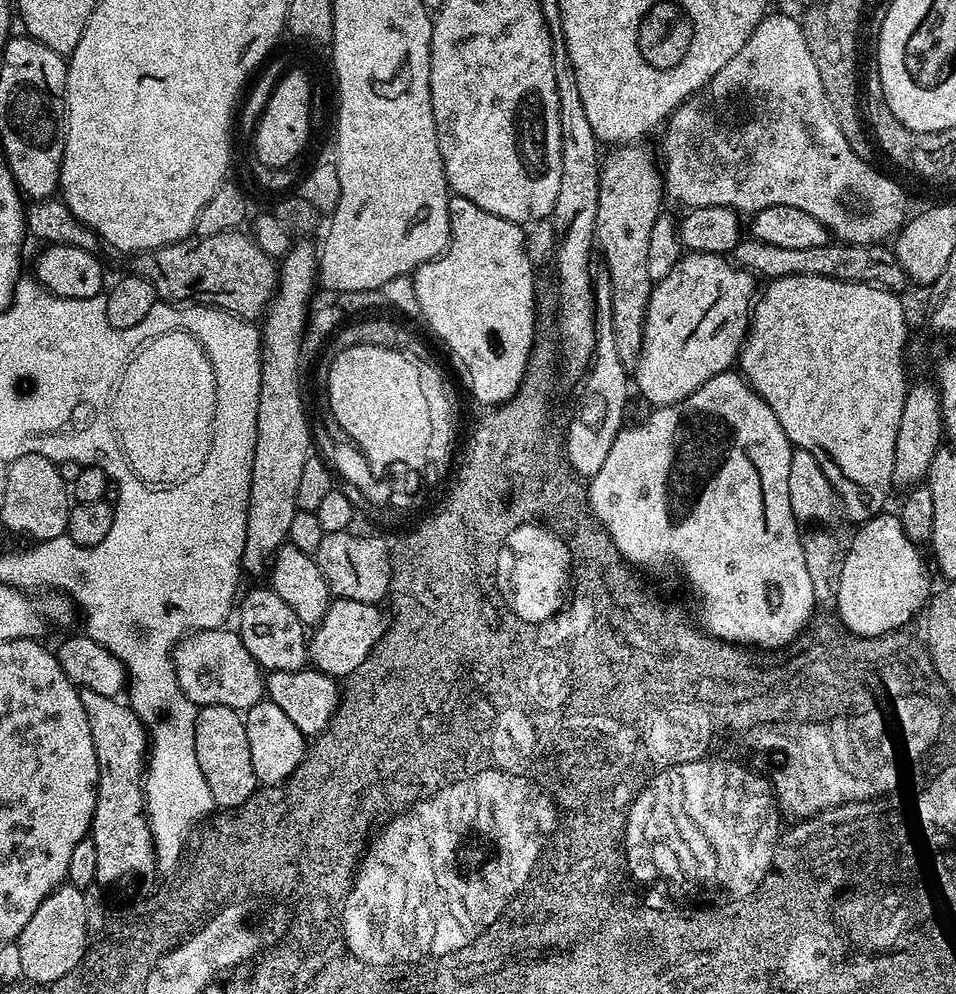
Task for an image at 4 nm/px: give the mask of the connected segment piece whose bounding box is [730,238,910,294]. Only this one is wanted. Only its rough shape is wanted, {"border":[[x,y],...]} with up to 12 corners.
{"border":[[741,239],[730,253],[765,281],[821,276],[904,294],[891,247],[829,242],[790,250]]}

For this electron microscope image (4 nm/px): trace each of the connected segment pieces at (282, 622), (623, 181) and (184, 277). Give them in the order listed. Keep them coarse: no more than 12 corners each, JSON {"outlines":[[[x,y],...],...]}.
{"outlines":[[[270,586],[238,604],[238,631],[265,673],[309,663],[305,624]],[[640,142],[603,157],[595,243],[613,283],[615,345],[640,361],[662,215],[658,156]],[[243,231],[131,257],[164,302],[265,315],[278,264]]]}

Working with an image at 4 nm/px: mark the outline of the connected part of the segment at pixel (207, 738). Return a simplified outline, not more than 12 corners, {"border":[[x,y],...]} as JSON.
{"border":[[203,705],[194,754],[210,798],[235,810],[258,791],[241,713]]}

